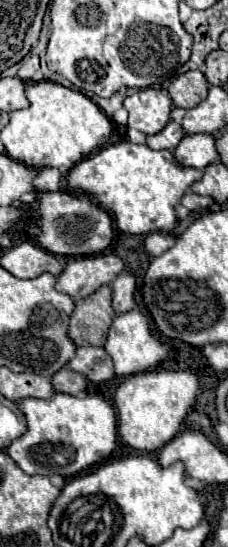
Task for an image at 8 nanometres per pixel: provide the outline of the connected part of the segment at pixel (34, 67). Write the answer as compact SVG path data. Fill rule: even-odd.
M26 55L20 63L20 71L18 71L18 77L24 79L24 81L32 81L32 77L40 71L40 62L38 62L39 56L37 55Z

